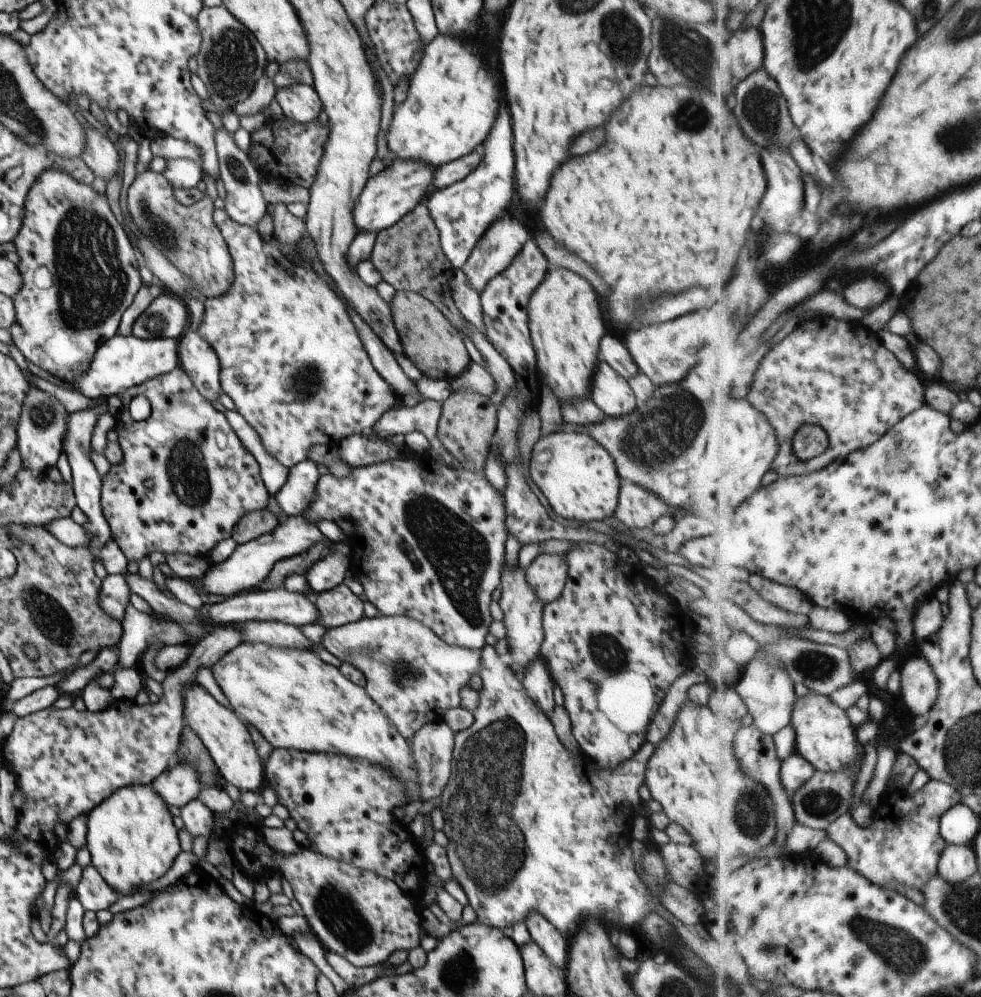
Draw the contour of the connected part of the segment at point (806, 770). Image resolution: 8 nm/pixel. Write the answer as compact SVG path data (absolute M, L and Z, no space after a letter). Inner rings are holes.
M796 751L782 761L781 780L791 800L816 772L814 764Z

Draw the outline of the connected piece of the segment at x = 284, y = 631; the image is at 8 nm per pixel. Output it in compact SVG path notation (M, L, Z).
M279 621L269 622L251 622L241 623L243 628L243 640L249 642L265 642L265 644L275 644L275 646L287 646L287 648L299 648L311 650L311 642L303 636L295 625L285 623L279 624Z

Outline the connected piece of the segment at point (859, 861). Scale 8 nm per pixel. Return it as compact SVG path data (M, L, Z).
M937 779L927 781L912 796L906 796L906 790L891 789L887 784L882 803L873 813L871 827L855 826L849 812L832 822L826 830L828 838L846 853L847 866L898 893L905 885L922 892L922 886L938 873L939 859L948 845L939 832L939 818L963 798L954 786Z

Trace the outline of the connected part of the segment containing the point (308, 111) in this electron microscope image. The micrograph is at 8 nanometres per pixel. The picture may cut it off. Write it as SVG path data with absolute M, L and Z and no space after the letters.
M299 83L276 89L274 100L284 117L301 124L315 120L322 106L313 86Z

